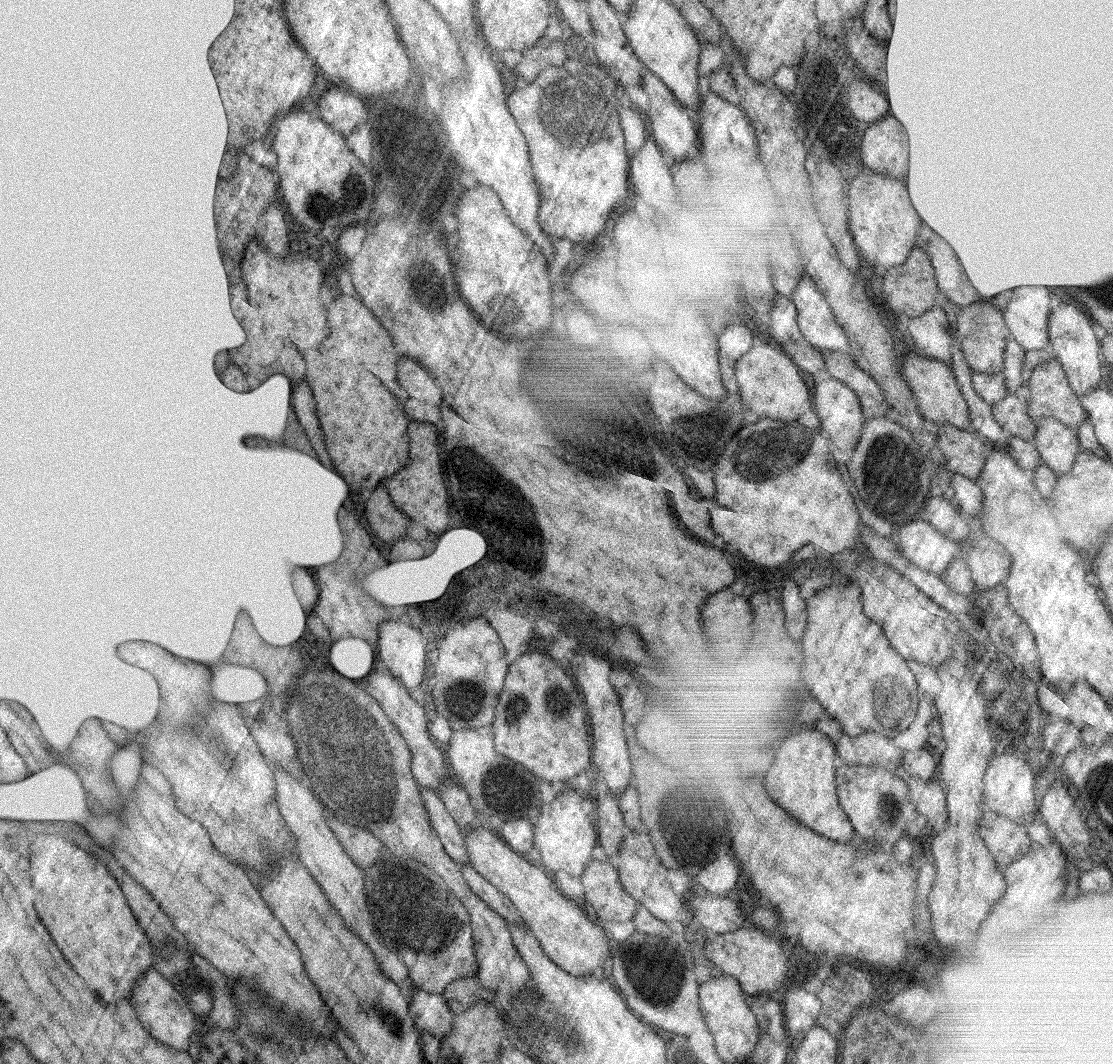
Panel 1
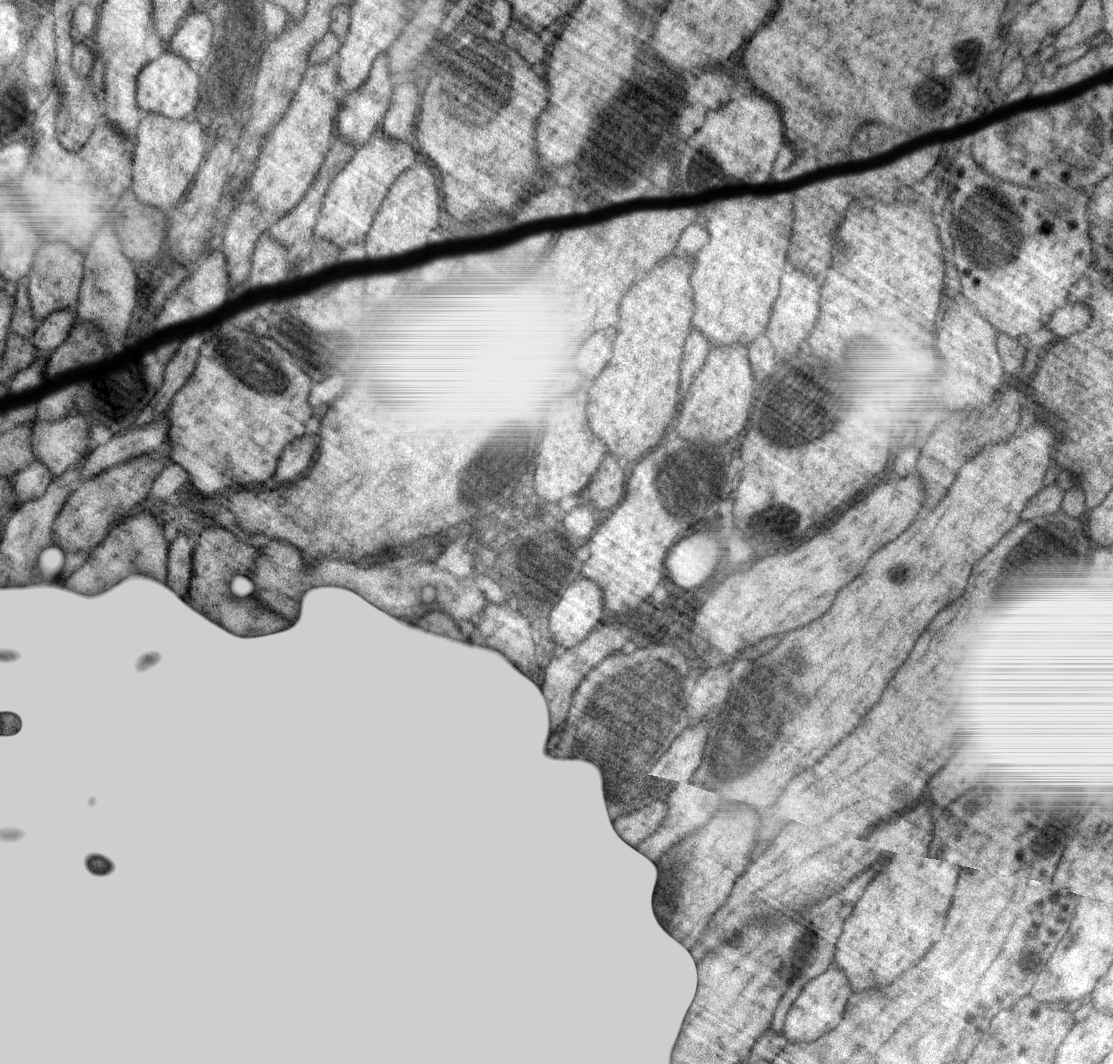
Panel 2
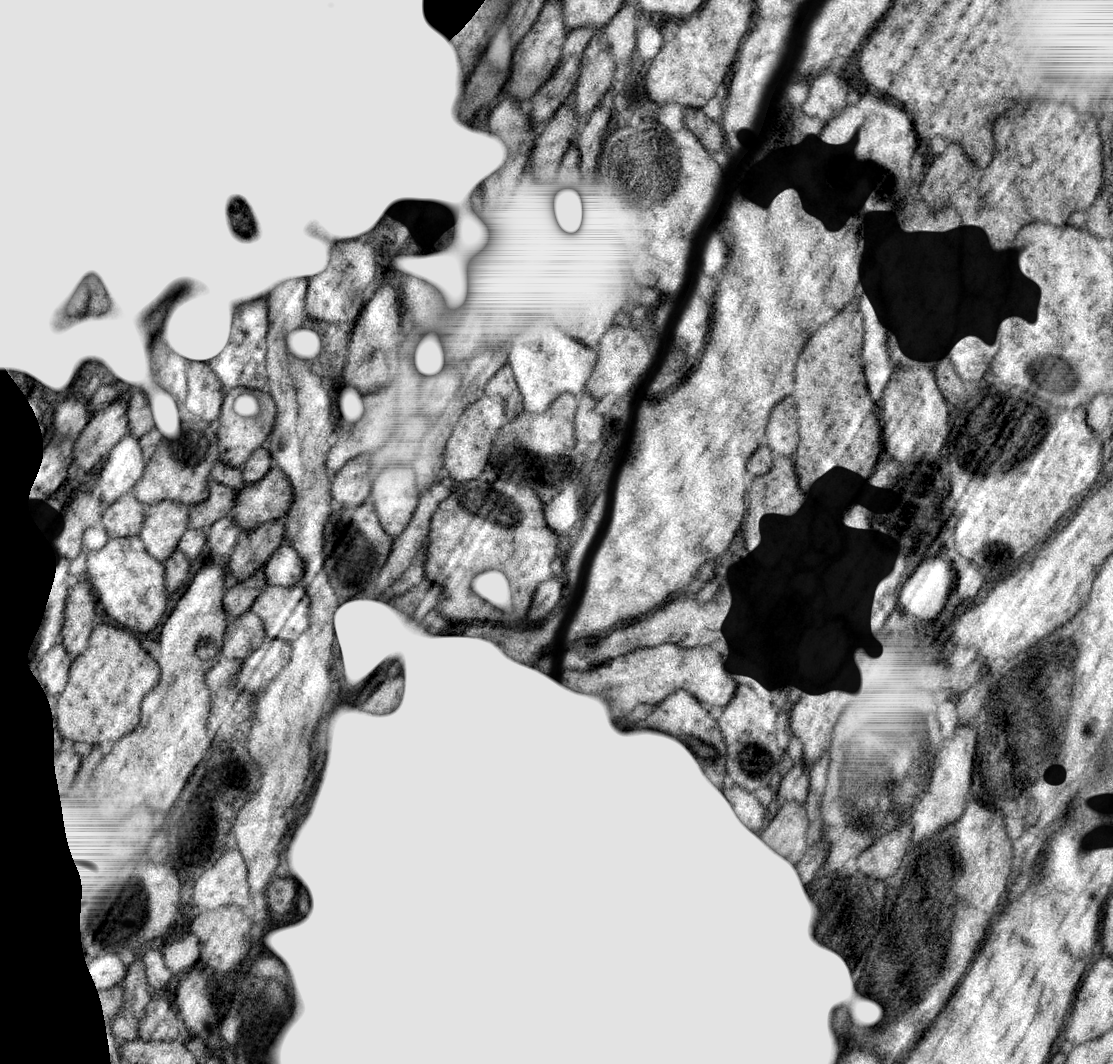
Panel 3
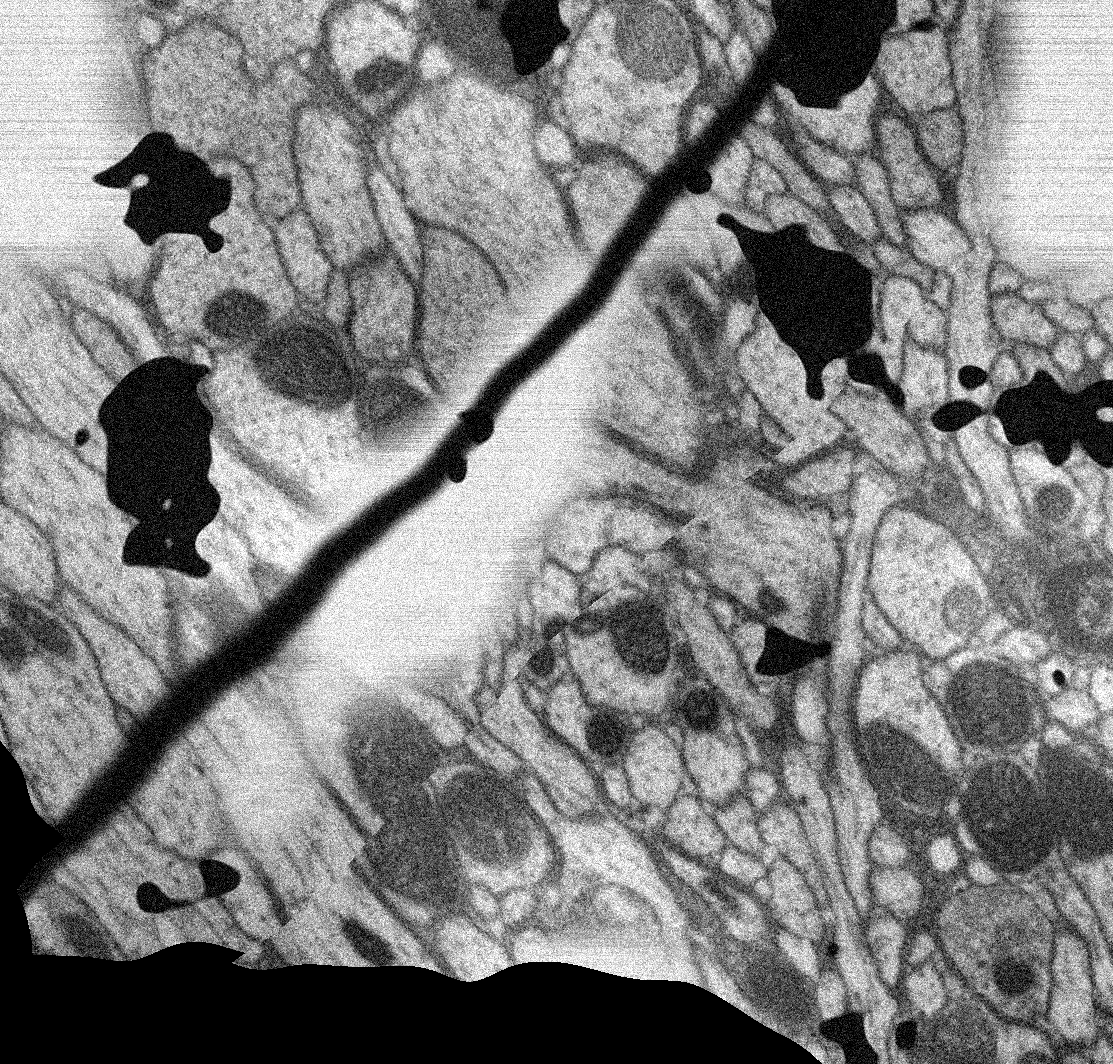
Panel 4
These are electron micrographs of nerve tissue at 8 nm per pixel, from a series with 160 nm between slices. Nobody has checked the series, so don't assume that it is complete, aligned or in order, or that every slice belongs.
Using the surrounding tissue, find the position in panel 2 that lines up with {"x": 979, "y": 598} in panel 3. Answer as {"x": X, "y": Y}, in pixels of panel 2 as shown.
{"x": 748, "y": 565}

